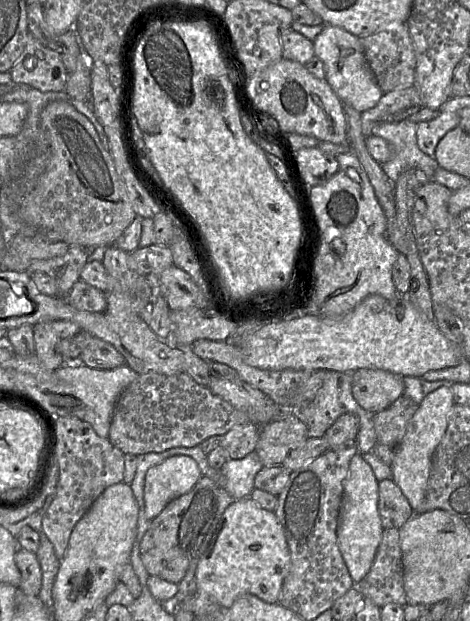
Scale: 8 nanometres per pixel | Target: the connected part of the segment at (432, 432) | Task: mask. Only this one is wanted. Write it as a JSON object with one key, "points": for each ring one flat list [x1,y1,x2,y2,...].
{"points":[[441,386,425,396,417,411,407,424,400,443,393,447,394,457,390,465,392,480,402,490,416,513,423,513,423,501,431,469,432,455,442,440,448,425,448,415,454,406,451,386]]}

